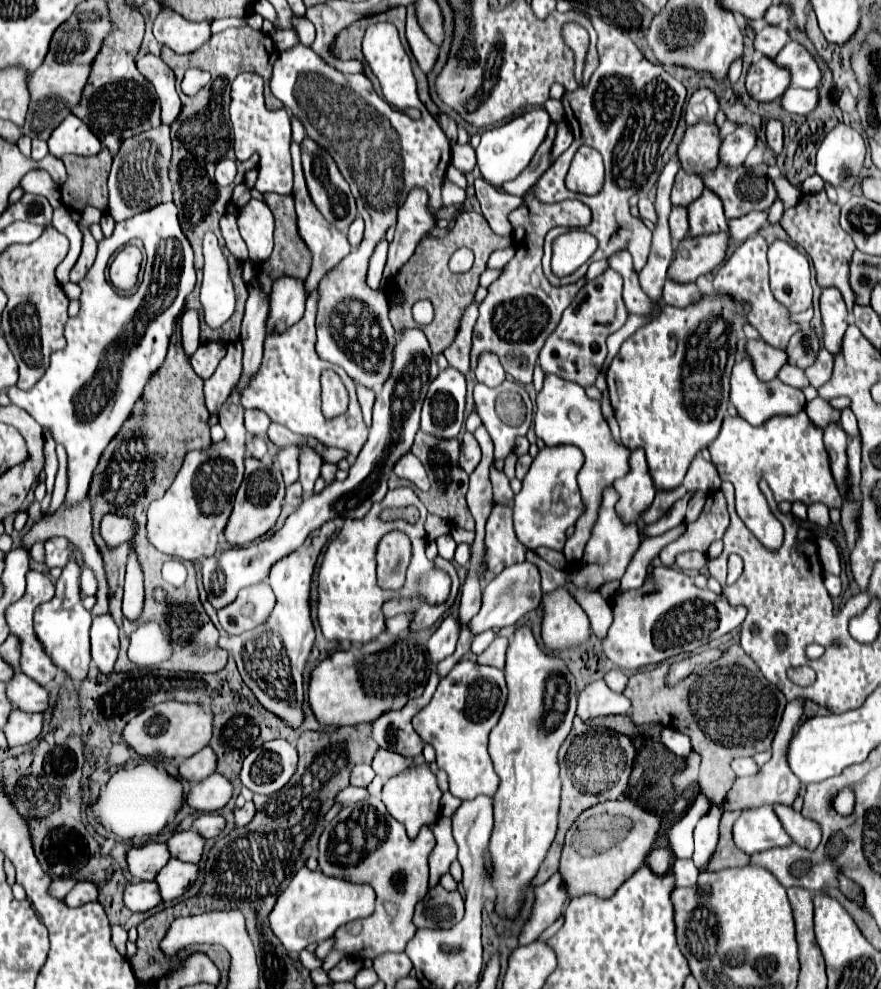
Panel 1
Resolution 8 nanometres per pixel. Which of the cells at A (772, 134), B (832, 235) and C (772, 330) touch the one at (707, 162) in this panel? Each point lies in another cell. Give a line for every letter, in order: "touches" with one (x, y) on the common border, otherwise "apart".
A: apart
B: apart
C: apart

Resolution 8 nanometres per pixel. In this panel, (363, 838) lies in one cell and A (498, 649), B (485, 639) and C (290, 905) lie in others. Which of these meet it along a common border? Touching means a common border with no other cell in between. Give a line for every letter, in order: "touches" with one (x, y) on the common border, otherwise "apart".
A: apart
B: apart
C: touches (356, 883)

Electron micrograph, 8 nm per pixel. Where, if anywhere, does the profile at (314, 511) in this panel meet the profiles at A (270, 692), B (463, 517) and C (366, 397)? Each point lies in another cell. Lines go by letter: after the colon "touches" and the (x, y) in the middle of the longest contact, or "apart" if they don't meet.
A: touches (297, 547)
B: touches (413, 441)
C: touches (372, 411)

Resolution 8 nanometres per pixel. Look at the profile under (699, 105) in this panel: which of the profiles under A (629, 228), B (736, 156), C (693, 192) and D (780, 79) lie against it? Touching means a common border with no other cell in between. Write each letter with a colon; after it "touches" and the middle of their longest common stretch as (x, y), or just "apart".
A: touches (684, 104)
B: apart
C: apart
D: apart

